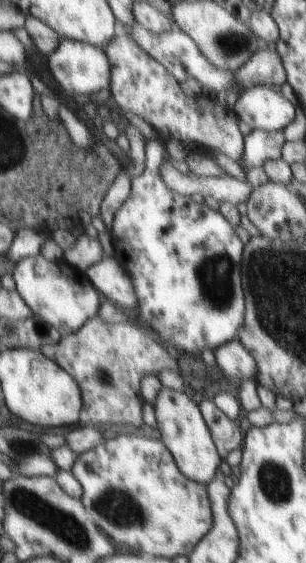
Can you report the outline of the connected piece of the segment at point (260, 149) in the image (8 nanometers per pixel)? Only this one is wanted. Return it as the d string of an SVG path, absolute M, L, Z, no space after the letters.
M252 130L245 145L245 161L240 166L246 172L249 167L262 167L267 159L282 159L282 149L286 142L284 131Z

